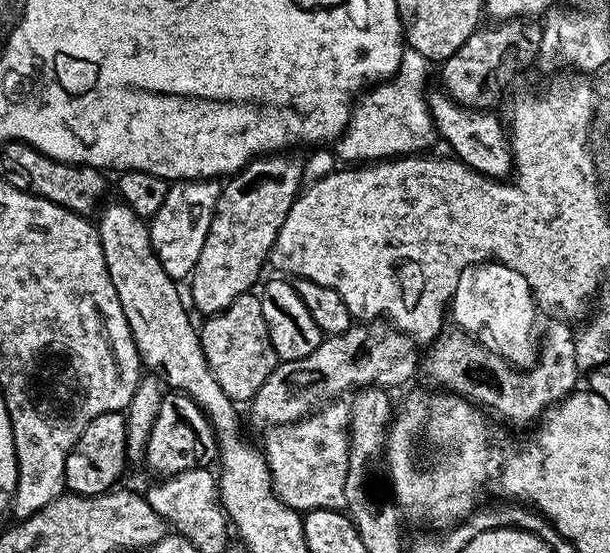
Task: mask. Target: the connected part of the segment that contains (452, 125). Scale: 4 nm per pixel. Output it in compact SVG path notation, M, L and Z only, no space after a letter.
M436 89L426 96L428 109L438 131L438 138L451 146L450 154L467 167L472 167L479 175L488 179L506 180L513 171L511 140L508 132L499 124L499 119L491 111L474 111L472 107L462 107L447 96L447 92Z

